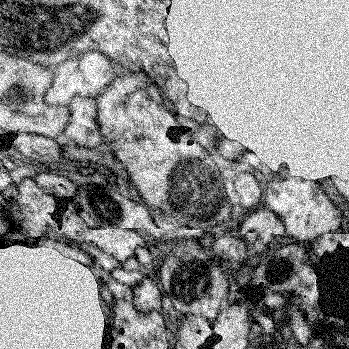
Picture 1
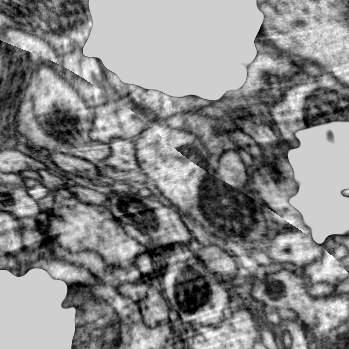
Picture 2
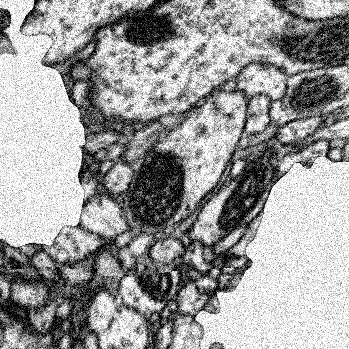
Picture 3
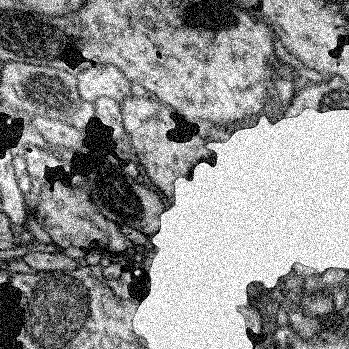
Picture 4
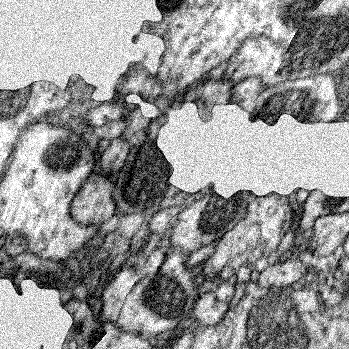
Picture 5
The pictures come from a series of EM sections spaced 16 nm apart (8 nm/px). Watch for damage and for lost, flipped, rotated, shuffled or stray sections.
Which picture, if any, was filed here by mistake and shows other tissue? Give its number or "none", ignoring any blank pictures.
none

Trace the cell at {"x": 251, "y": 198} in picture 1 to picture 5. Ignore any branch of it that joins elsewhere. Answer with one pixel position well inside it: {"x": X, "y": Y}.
{"x": 112, "y": 160}

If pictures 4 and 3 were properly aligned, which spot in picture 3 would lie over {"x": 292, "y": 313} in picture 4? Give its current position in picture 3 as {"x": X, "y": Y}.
{"x": 54, "y": 304}

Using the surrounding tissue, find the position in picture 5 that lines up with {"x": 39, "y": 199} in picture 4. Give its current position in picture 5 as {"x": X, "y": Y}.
{"x": 289, "y": 205}

